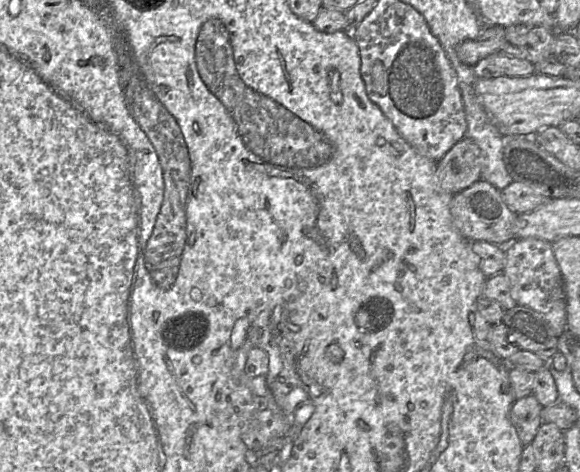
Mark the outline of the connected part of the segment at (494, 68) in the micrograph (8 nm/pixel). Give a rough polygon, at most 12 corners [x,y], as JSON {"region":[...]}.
{"region":[[502,52],[473,67],[477,78],[525,77],[531,62]]}

